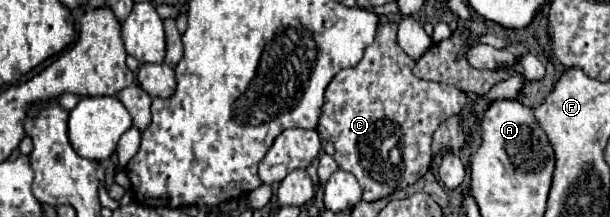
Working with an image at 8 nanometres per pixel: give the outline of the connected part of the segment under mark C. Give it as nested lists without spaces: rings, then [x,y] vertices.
[[[380,22],[374,44],[366,48],[364,58],[354,68],[346,68],[332,78],[326,92],[324,112],[320,116],[318,132],[322,138],[330,140],[336,146],[334,160],[342,170],[348,170],[356,176],[362,186],[364,200],[380,200],[392,192],[414,184],[430,168],[430,144],[436,128],[450,116],[464,112],[470,104],[470,98],[454,86],[426,82],[412,74],[414,60],[398,46],[396,42],[398,26],[394,22]]]

